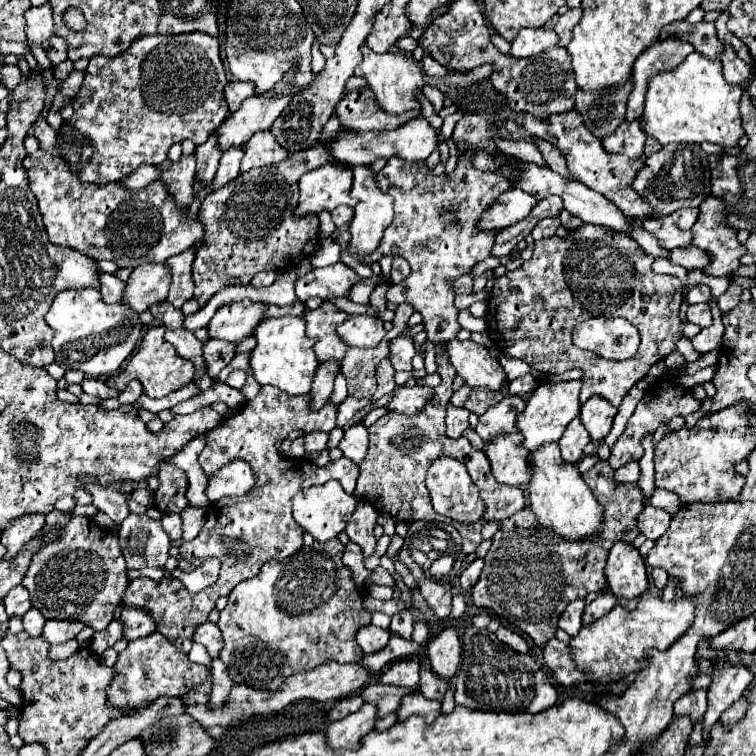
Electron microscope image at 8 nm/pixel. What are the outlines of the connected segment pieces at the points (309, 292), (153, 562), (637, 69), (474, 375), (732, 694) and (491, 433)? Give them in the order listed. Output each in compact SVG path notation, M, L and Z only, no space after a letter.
M334 263L322 269L312 269L308 275L296 279L296 295L300 301L310 297L320 297L324 301L334 297L348 297L350 289L360 281L360 277L344 263Z
M142 513L142 515L128 515L122 525L124 527L120 527L118 541L120 541L122 555L128 563L128 579L132 581L138 577L148 577L152 581L160 581L164 577L162 567L168 559L168 549L170 549L170 537L162 529L160 521L154 521L146 513Z
M672 35L666 41L658 41L658 45L652 45L650 49L646 49L646 53L642 53L642 57L638 57L638 61L634 63L634 73L632 73L634 89L628 99L628 113L626 113L628 121L642 117L648 79L660 71L674 69L692 51L694 51L692 43L684 43Z
M460 339L450 341L448 357L456 373L470 387L486 387L498 391L506 383L506 373L498 363L498 359L494 359L486 347L474 341L460 341Z
M718 661L712 673L712 685L708 689L708 709L704 713L704 739L710 741L710 729L720 719L722 711L742 697L754 675L744 665L730 665Z
M514 395L504 397L500 403L496 403L494 407L490 407L480 417L478 427L476 427L476 433L488 443L488 441L492 441L498 435L518 431L516 419L518 419L518 415L522 413L524 407L526 405L524 405L522 397L514 397Z

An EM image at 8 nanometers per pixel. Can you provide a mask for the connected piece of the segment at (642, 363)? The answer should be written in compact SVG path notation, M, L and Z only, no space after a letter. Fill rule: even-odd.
M584 223L568 231L566 237L554 235L536 241L528 263L496 279L488 299L488 335L498 343L502 353L526 361L534 371L542 371L544 375L582 369L580 403L598 394L618 407L630 387L640 381L656 361L668 357L682 337L678 317L684 291L682 281L672 275L654 273L652 263L654 257L644 253L628 235L610 233L610 229L598 225ZM606 307L612 311L608 315L620 315L638 329L640 347L632 359L606 361L572 345L572 327L602 313Z

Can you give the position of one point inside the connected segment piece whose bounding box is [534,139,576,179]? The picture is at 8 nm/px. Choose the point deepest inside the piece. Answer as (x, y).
(554, 159)

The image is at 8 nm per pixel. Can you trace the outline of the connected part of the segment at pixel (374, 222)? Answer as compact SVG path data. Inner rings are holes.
M354 165L352 167L354 171L354 187L352 187L352 197L356 197L360 203L356 205L354 209L354 219L350 223L350 235L352 235L352 241L348 245L348 251L352 257L356 259L362 259L366 255L370 255L378 245L380 245L380 239L382 239L382 233L384 229L392 223L394 219L394 209L392 209L392 197L382 193L378 183L376 183L376 173L370 171L370 165Z

